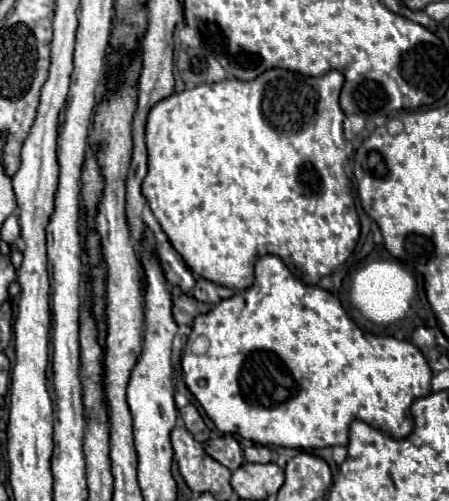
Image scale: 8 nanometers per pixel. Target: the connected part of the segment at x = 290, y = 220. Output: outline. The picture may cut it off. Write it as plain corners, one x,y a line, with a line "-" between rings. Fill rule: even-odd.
270,69
264,71
254,81
238,81
226,79
212,85
198,85
194,89
174,93
162,101
158,101
148,115
146,123
146,147
148,147
148,175
142,183
142,195
146,197
154,217
158,219
162,231
168,235
172,247
182,255
190,271
198,277
204,277
212,283
230,287
230,289
248,289
254,283
252,267
254,261
264,253
274,253
280,257
286,267
306,285
318,285
324,275
330,275
338,265
342,265
356,247
360,235
360,223
354,209
354,201
350,195
344,163
351,155
352,147
344,139
342,121
344,113
338,105
338,95
344,83
344,75
340,71
328,71
320,77
304,77
300,73
292,73
286,69

